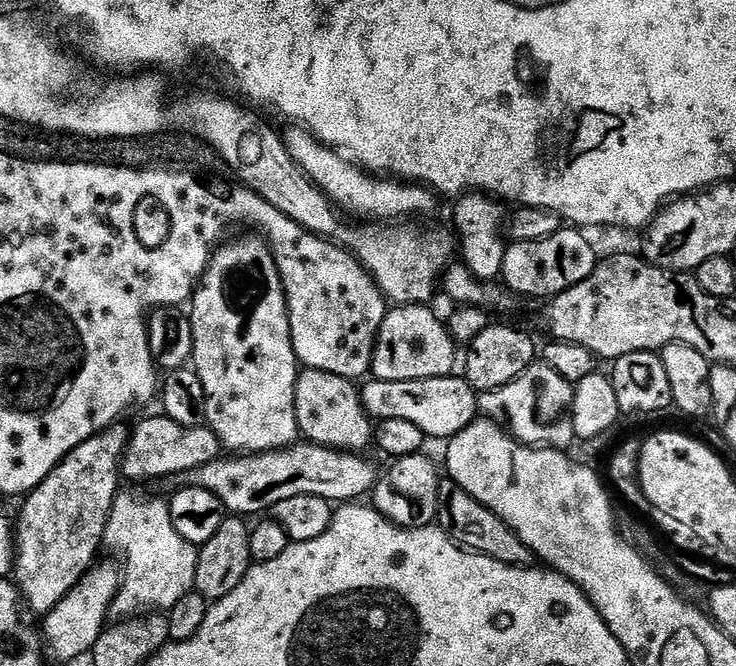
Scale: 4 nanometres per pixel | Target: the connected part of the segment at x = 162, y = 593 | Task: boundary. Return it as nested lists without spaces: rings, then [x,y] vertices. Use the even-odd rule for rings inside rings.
[[[117,499],[112,508],[112,517],[108,519],[108,532],[116,535],[117,546],[128,559],[128,581],[122,584],[122,600],[124,596],[126,607],[140,608],[136,610],[171,610],[178,602],[182,602],[182,598],[186,598],[186,594],[193,592],[200,554],[197,545],[186,542],[186,538],[174,530],[174,522],[165,501]]]

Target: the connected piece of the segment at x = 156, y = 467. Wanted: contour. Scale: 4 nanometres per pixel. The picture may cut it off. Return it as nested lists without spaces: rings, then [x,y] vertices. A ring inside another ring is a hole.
[[[167,415],[152,416],[137,426],[131,433],[122,461],[122,472],[132,480],[160,480],[163,476],[179,477],[185,472],[192,472],[204,464],[221,459],[222,445],[220,437],[211,427],[187,428],[178,422],[169,420]]]

